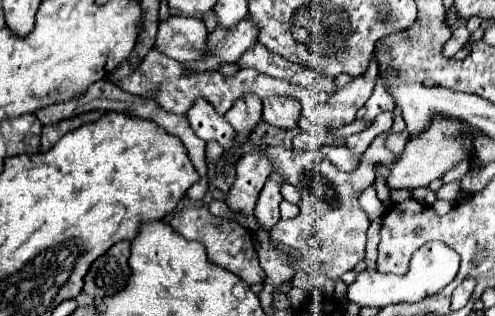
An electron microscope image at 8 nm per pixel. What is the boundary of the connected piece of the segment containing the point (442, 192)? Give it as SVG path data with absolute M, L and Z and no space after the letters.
M455 180L451 184L445 184L445 186L441 186L437 190L437 198L443 198L443 200L453 202L457 198L457 194L459 194L459 188L461 188L461 180Z

